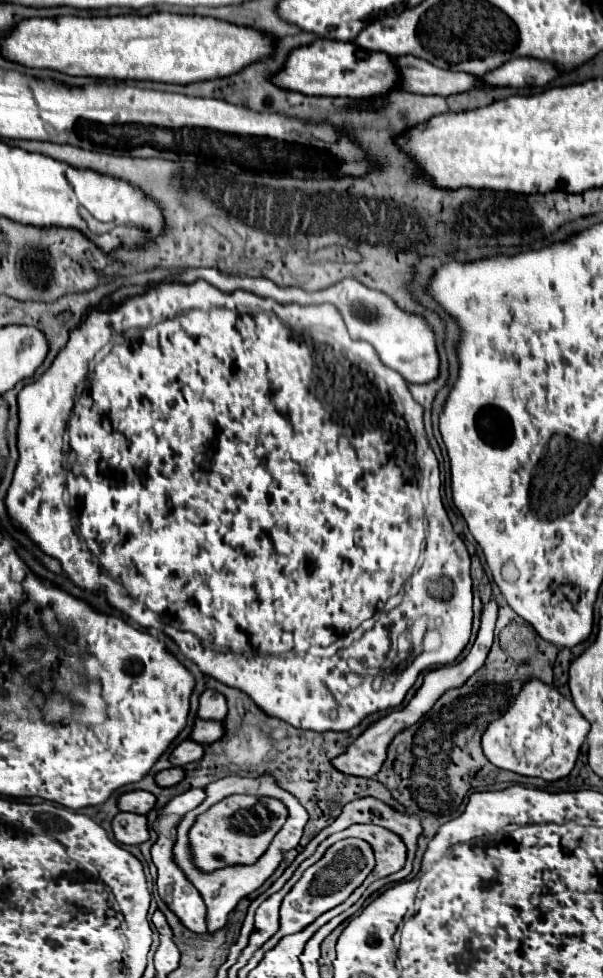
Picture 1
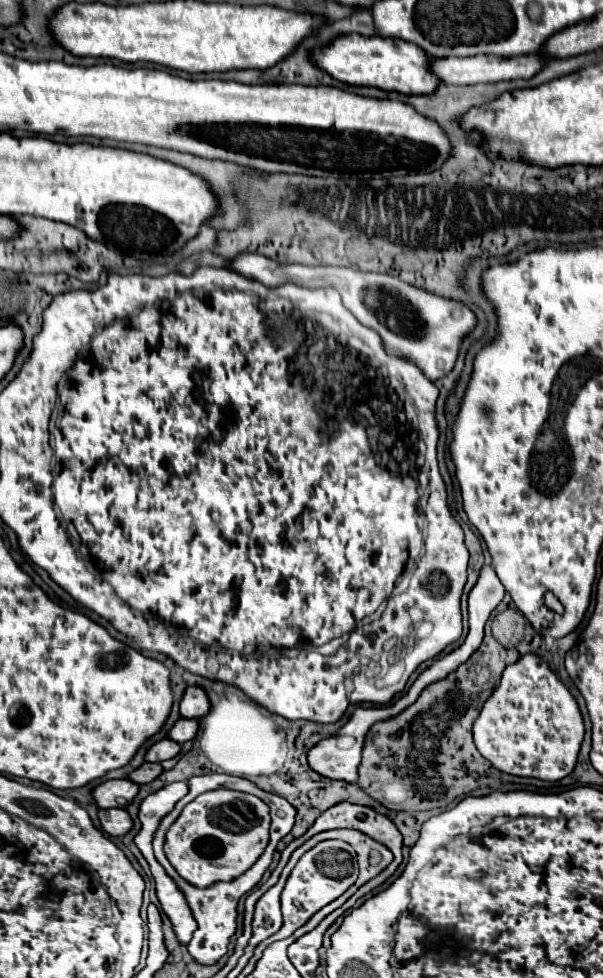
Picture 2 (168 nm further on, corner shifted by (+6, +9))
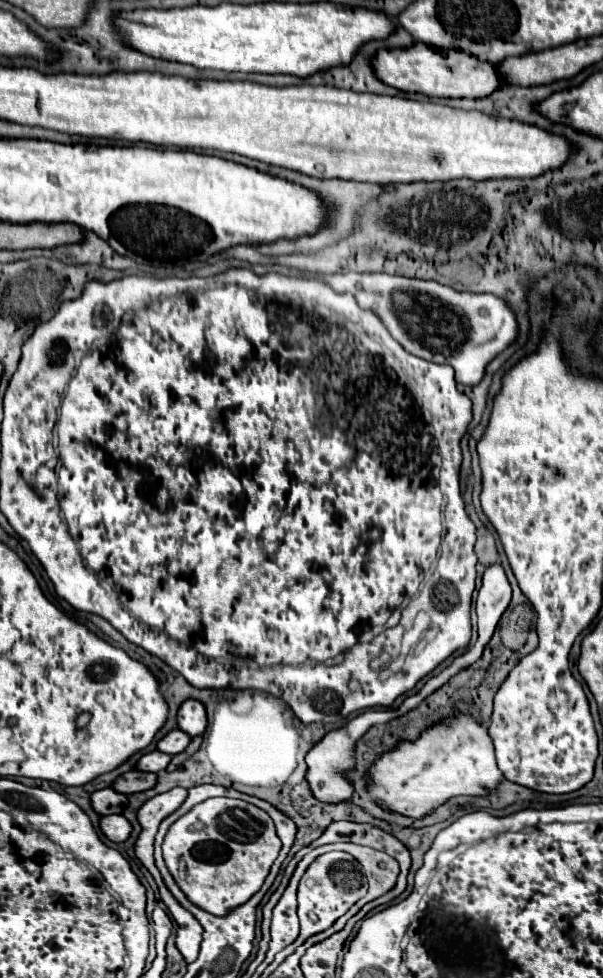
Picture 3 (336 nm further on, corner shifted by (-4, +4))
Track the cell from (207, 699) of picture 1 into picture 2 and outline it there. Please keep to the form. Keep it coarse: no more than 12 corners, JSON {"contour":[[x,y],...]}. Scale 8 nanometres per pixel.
{"contour":[[188,687],[180,715],[202,719],[210,711],[210,699],[200,687]]}

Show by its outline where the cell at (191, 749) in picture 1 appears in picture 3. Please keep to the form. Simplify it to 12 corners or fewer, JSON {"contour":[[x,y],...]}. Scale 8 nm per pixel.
{"contour":[[158,750],[138,760],[136,770],[162,772],[172,756]]}

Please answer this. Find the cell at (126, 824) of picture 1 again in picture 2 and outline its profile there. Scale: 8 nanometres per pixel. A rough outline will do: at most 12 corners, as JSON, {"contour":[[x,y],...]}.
{"contour":[[100,809],[102,829],[122,837],[132,829],[126,809]]}

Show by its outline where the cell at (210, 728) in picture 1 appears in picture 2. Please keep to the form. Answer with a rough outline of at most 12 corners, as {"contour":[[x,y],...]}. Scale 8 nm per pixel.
{"contour":[[178,719],[168,737],[186,743],[198,733],[198,719]]}

